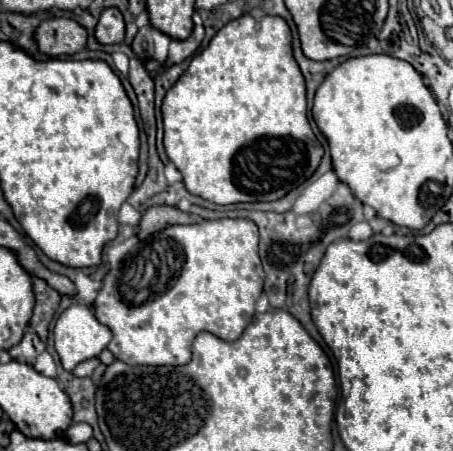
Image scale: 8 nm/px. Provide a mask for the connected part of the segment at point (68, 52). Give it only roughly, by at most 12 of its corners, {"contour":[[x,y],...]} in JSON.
{"contour":[[50,18],[36,30],[48,56],[72,56],[86,46],[86,28]]}

